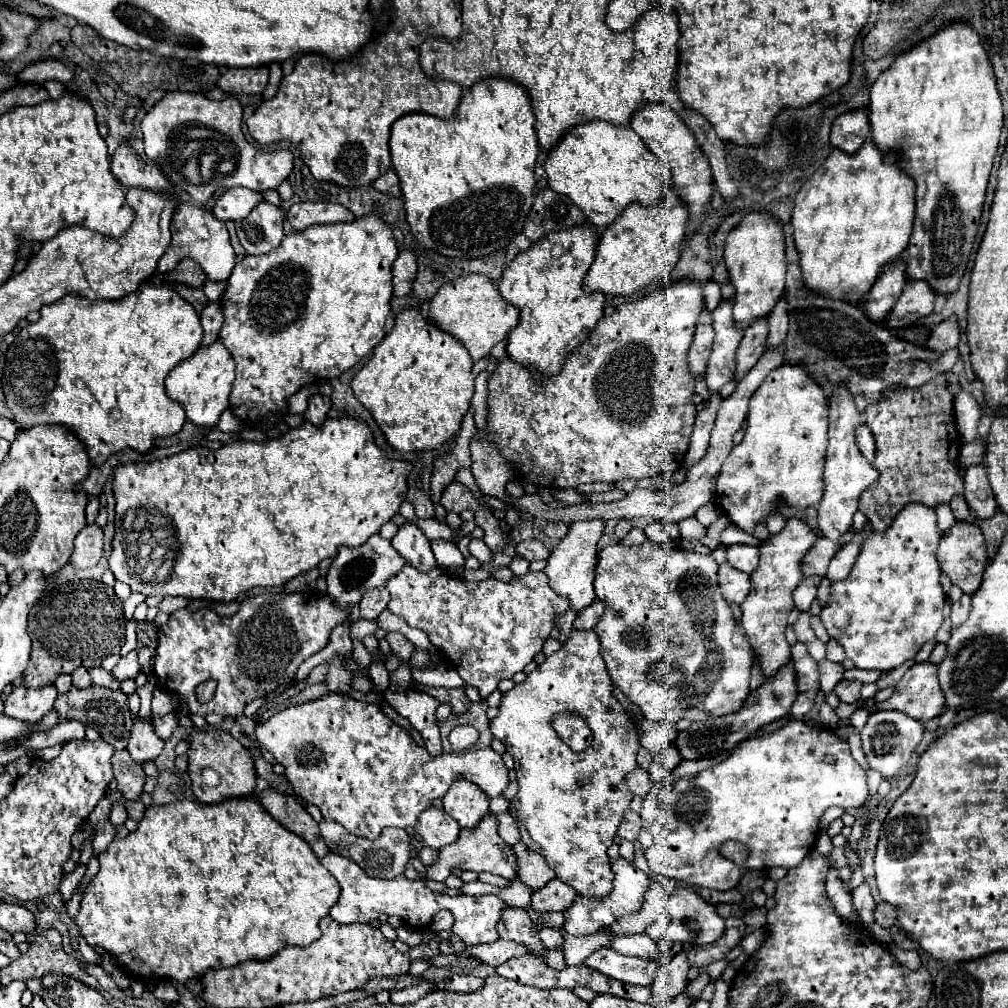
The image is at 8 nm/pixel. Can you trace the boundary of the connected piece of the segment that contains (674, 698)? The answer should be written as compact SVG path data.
M646 540L644 544L638 546L606 546L604 550L598 552L598 562L596 562L596 580L594 580L594 588L596 588L596 598L604 604L604 614L598 620L598 624L594 626L594 632L600 640L600 654L606 662L606 670L612 678L612 682L634 702L640 706L642 714L646 720L652 722L672 722L676 724L682 718L688 720L708 720L714 716L728 716L736 710L742 708L742 704L746 702L750 688L750 670L754 664L754 654L750 650L750 644L746 642L746 634L742 630L740 624L740 606L734 606L730 602L726 602L720 594L718 582L716 582L716 572L718 572L718 564L712 560L712 556L704 556L704 554L694 554L694 552L686 552L680 546L658 546L650 540Z

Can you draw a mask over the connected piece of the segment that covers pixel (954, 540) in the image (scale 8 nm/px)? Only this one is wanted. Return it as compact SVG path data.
M956 522L940 540L938 562L940 570L950 576L952 584L960 586L964 594L974 594L988 564L984 536L978 526Z

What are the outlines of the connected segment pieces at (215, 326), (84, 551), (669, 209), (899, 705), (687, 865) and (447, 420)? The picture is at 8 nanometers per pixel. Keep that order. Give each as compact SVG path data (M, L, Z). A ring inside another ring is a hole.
M210 302L210 306L206 306L206 310L200 316L200 324L204 330L202 346L210 346L212 342L218 340L222 328L222 306L218 302Z
M96 524L86 526L78 536L76 536L76 550L70 558L70 564L76 568L92 568L98 564L102 556L102 528Z
M674 188L668 190L666 198L652 208L640 208L630 204L614 224L610 224L596 246L596 258L586 272L582 288L588 294L602 292L604 296L632 296L634 292L666 278L678 258L686 238L688 210L680 202Z
M930 662L914 664L896 684L892 698L882 702L882 710L898 710L918 722L940 716L944 710L944 694L938 684L938 666Z
M790 720L772 734L744 740L724 762L694 776L680 778L664 800L644 802L642 818L650 822L648 830L654 836L654 846L644 850L644 856L654 874L712 890L732 890L740 882L744 870L798 866L814 848L824 810L830 806L858 808L864 800L866 776L858 762L850 756L848 742L824 728L806 724L802 720ZM826 754L832 754L836 762L826 764ZM726 840L738 840L748 846L750 856L744 866L738 866L718 854L720 844Z
M406 308L396 316L392 332L386 334L386 338L374 348L374 354L366 366L354 376L352 390L362 406L370 410L386 442L394 450L438 450L458 434L462 418L470 410L470 400L474 394L472 364L470 354L466 354L466 348L456 338L450 338L450 334L442 334L438 328L434 328L432 322L420 316L420 310Z

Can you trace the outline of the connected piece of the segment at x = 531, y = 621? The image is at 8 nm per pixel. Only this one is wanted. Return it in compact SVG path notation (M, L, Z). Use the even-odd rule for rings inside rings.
M404 566L386 584L392 600L388 610L402 616L410 626L424 630L430 642L444 650L466 684L480 690L482 698L498 688L498 682L512 678L524 670L528 662L542 650L552 630L556 614L570 610L566 598L554 594L544 572L528 572L512 582L488 578L484 582L468 582L464 578L448 578L440 568L422 574Z

